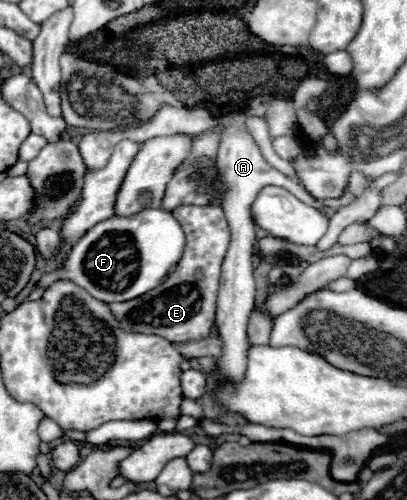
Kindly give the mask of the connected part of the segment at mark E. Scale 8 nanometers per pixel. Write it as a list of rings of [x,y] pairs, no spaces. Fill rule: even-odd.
[[[218,204],[178,206],[172,210],[172,214],[186,234],[186,248],[176,270],[158,288],[140,298],[110,304],[110,308],[126,330],[158,334],[170,342],[194,342],[208,338],[214,322],[220,268],[230,240],[228,220]]]

